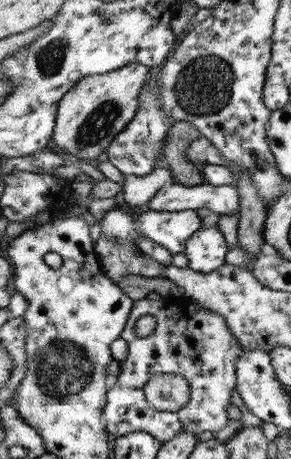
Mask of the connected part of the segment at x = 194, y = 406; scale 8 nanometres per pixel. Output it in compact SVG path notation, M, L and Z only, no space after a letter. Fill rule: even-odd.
M184 296L173 300L162 297L148 300L145 297L135 301L131 319L122 337L130 343L130 356L123 363L118 384L109 391L105 418L110 433L119 438L135 431L145 431L166 443L183 431L199 435L203 431L220 431L228 425L228 404L231 401L232 390L237 385L236 358L240 356L241 345L238 343L238 339L230 333L224 317L210 313L210 310L202 308L198 302ZM144 315L150 315L156 319L156 330L148 337L138 338L138 319ZM159 373L175 373L184 377L188 382L190 402L180 411L158 411L147 402L142 390L150 378Z

